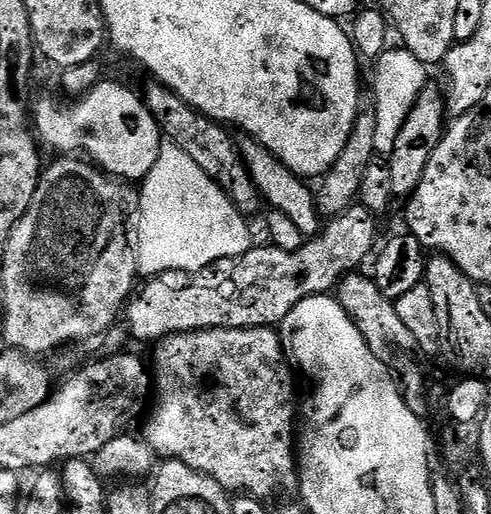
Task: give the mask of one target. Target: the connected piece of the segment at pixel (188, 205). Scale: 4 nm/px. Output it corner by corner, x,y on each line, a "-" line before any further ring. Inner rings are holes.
164,139
160,143
157,162
141,188
141,218
137,220
135,238
140,275
197,272
217,261
241,257
254,245
244,215
173,141

